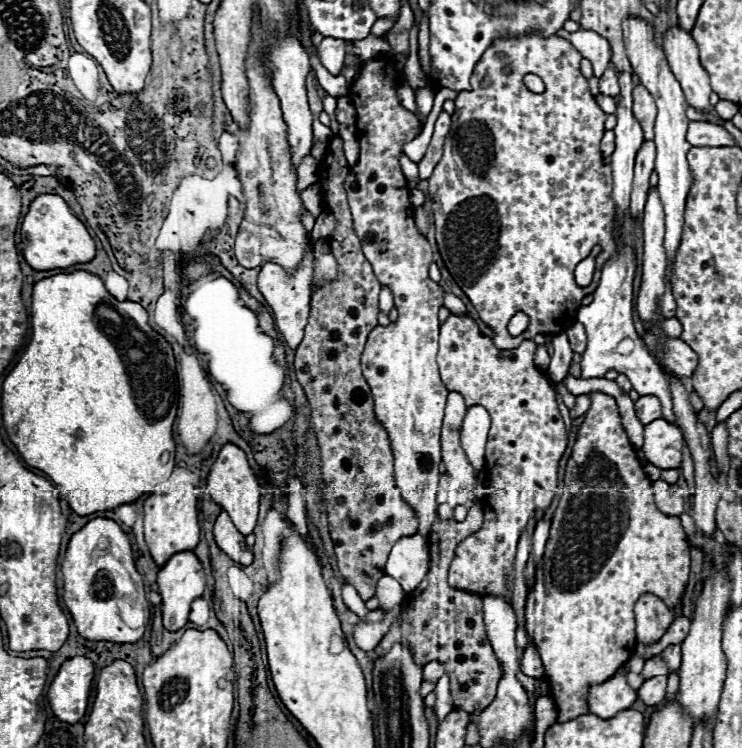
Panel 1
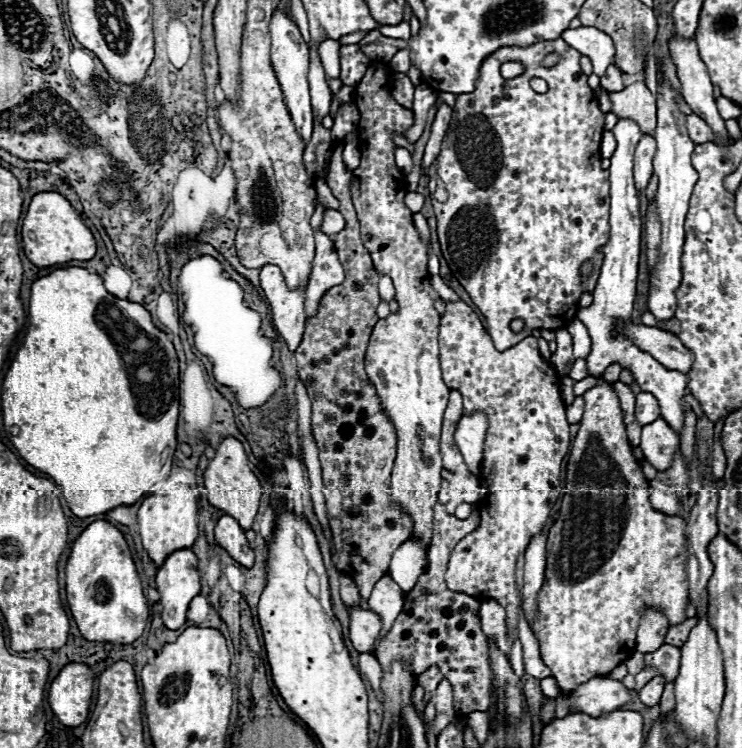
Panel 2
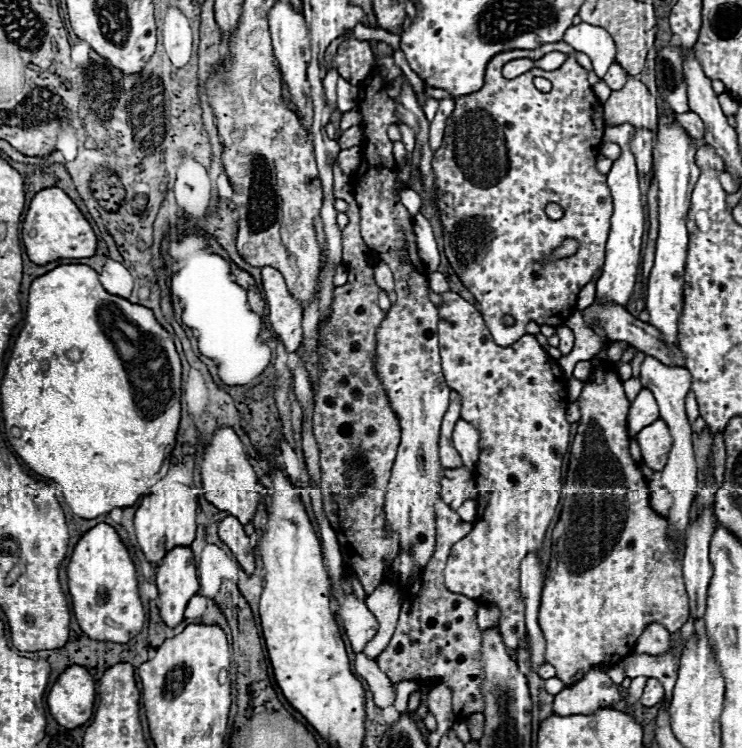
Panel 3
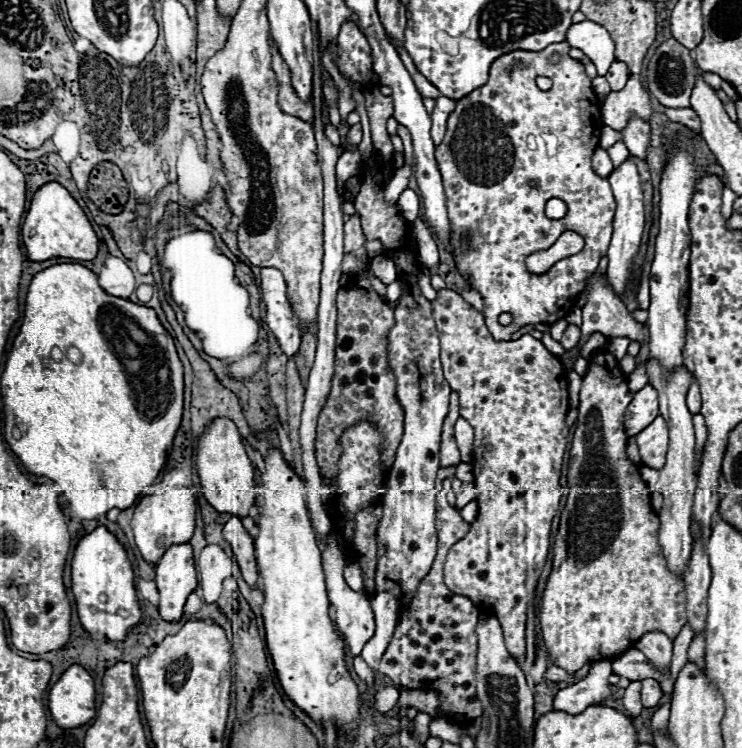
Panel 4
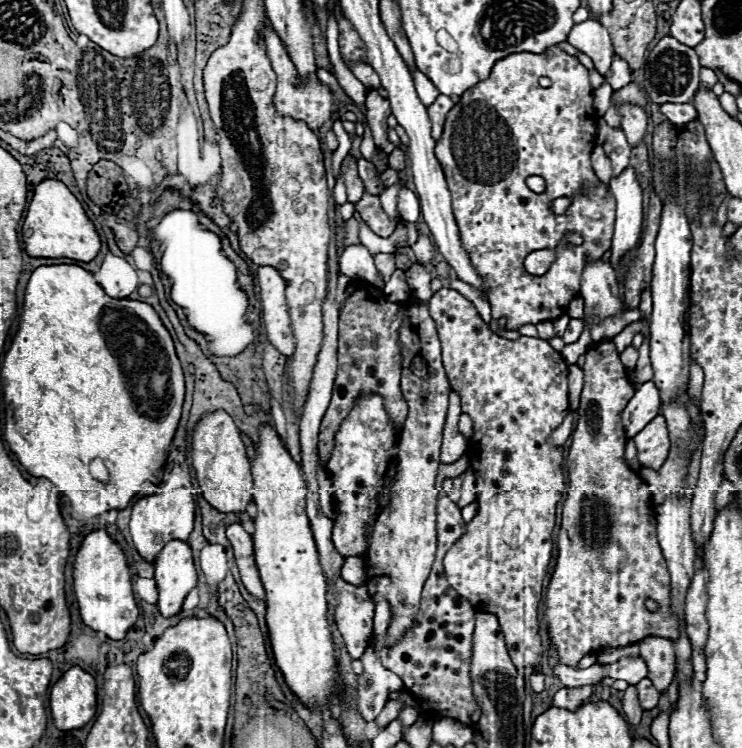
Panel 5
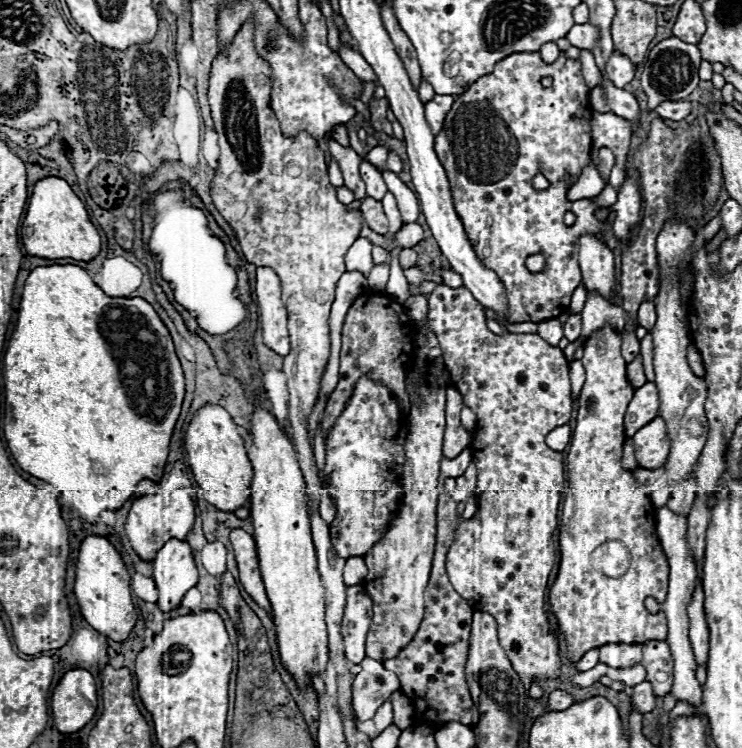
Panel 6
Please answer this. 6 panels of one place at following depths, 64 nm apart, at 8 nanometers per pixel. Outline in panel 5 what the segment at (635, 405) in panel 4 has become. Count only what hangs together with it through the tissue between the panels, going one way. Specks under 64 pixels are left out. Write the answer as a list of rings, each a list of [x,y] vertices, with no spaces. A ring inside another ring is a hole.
[[[646,382],[636,390],[634,398],[622,412],[626,436],[634,438],[634,434],[638,434],[638,430],[642,430],[658,414],[660,414],[660,392],[654,386],[654,382]]]

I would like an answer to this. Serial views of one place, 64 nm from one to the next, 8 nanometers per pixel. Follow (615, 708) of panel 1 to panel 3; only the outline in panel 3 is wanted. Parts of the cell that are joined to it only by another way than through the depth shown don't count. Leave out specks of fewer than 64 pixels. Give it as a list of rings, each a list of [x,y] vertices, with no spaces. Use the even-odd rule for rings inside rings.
[[[592,668],[578,684],[556,694],[554,714],[592,714],[598,708],[612,708],[620,698],[618,684],[608,678],[606,668]]]

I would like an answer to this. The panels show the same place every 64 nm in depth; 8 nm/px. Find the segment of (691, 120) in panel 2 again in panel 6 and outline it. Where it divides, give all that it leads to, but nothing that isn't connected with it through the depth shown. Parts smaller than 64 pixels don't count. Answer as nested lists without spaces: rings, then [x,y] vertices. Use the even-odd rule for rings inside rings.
[[[662,102],[660,106],[654,108],[654,112],[664,118],[664,120],[674,120],[674,122],[680,122],[682,118],[686,118],[692,110],[692,102]]]

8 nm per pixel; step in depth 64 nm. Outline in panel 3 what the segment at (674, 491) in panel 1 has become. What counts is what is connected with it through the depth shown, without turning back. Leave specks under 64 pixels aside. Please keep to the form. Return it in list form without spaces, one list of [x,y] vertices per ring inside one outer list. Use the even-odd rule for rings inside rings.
[[[650,484],[648,490],[650,490],[650,504],[652,504],[652,508],[654,508],[658,514],[666,516],[668,510],[670,510],[670,506],[672,506],[670,494],[668,494],[662,486],[658,486],[658,484]]]

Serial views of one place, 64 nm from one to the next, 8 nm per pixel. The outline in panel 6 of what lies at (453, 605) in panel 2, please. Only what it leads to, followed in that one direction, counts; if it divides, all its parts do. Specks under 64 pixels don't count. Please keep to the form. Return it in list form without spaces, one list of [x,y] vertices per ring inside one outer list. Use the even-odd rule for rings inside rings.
[[[466,448],[456,458],[448,460],[442,458],[440,464],[440,492],[438,492],[438,536],[436,536],[436,554],[430,572],[430,582],[424,592],[426,608],[424,618],[414,634],[414,638],[396,654],[396,658],[384,660],[384,668],[392,670],[402,684],[402,694],[408,696],[416,708],[418,722],[426,722],[432,726],[442,726],[446,722],[460,722],[466,726],[474,726],[478,718],[478,708],[474,706],[468,686],[466,686],[466,658],[468,658],[468,638],[470,638],[470,622],[472,622],[472,608],[470,604],[456,594],[452,584],[448,582],[448,574],[444,568],[446,552],[454,540],[456,528],[460,524],[456,502],[444,494],[442,484],[448,478],[458,478],[468,468],[472,456]]]

